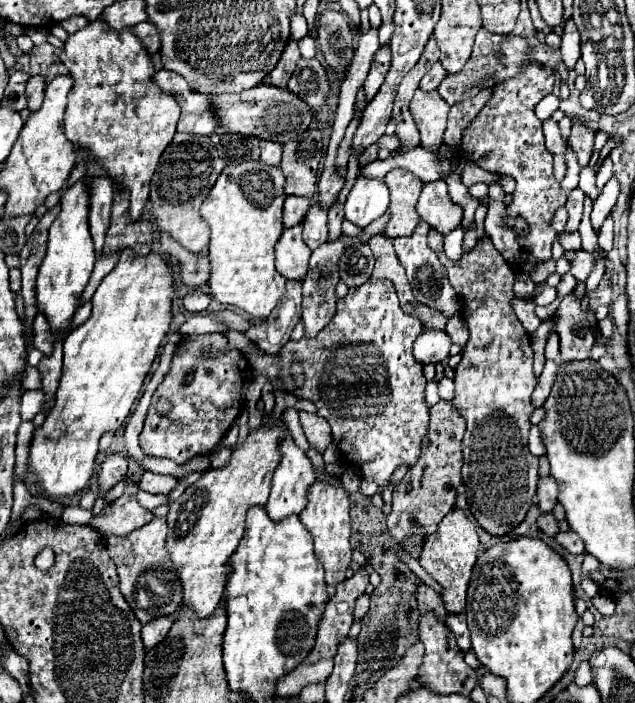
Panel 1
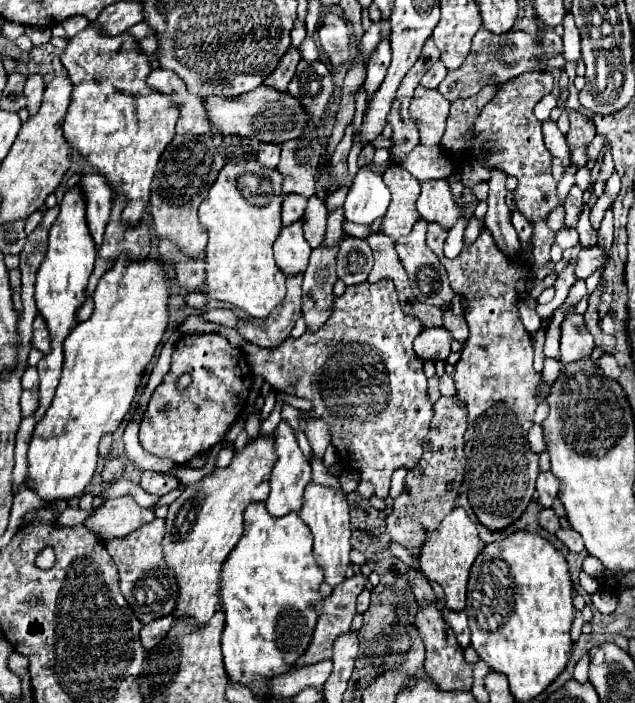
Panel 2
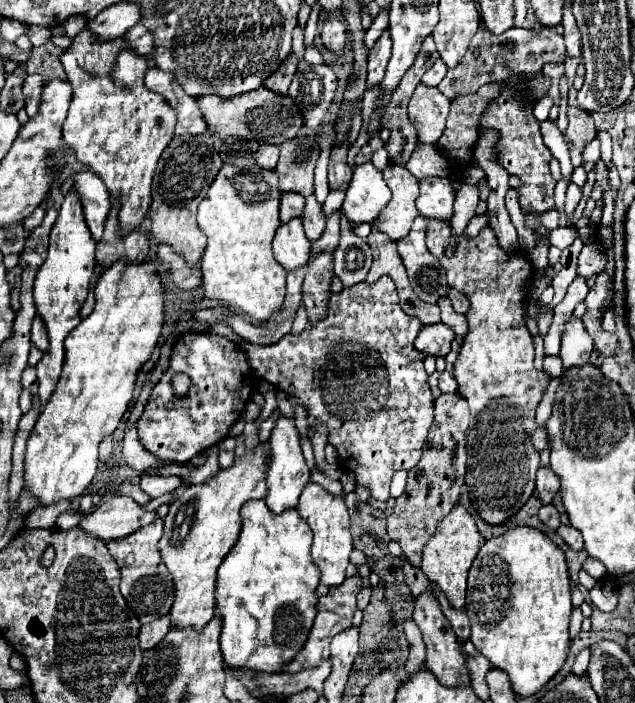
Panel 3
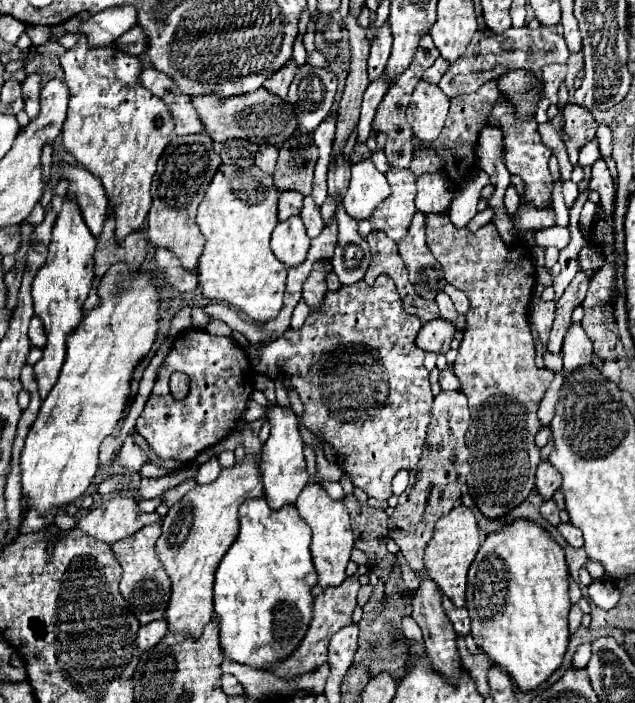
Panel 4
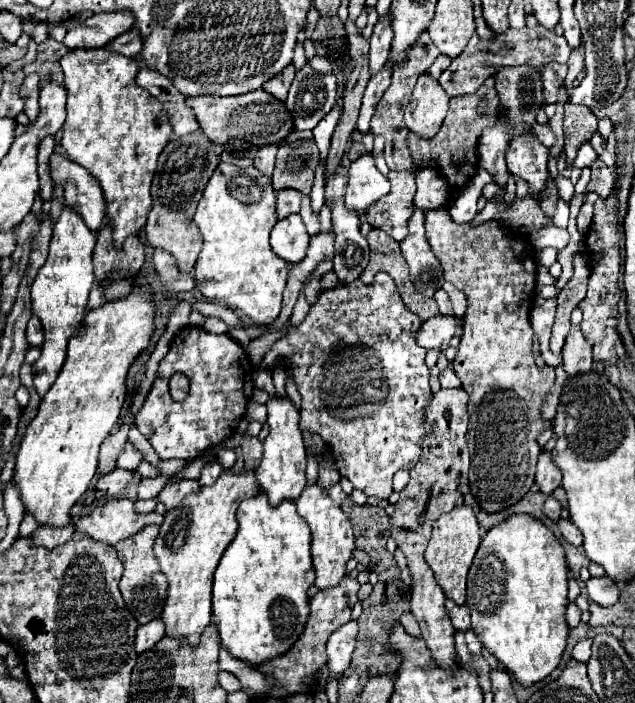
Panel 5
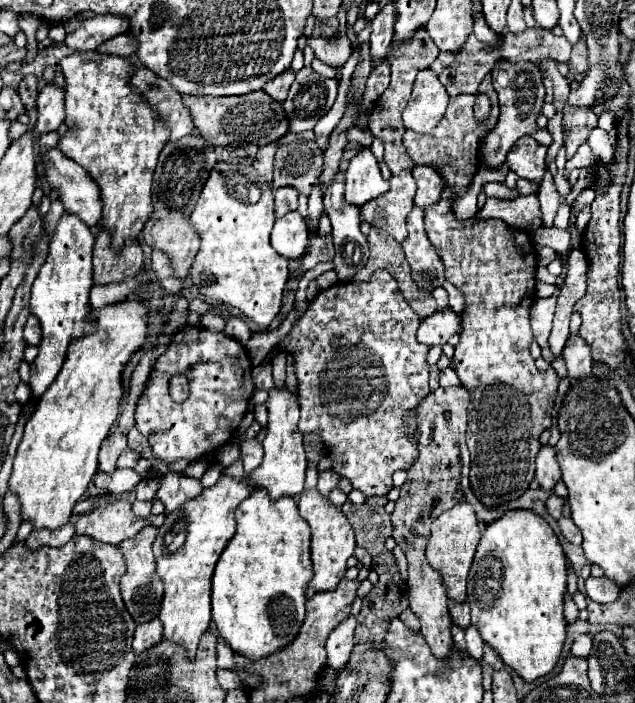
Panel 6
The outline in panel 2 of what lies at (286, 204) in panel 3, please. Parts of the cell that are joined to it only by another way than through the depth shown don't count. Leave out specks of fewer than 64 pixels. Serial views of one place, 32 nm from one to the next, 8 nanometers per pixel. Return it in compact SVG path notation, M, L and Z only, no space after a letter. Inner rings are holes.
M286 194L282 202L282 224L292 224L294 220L300 220L306 208L306 196Z

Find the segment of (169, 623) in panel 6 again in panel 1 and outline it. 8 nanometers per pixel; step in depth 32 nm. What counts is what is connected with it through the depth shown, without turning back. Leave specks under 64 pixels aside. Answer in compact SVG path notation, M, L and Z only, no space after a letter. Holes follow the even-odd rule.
M274 426L272 430L258 428L256 432L248 434L246 442L242 446L236 446L232 450L232 458L224 468L208 470L204 476L188 486L184 494L170 504L170 512L166 516L168 520L168 536L166 536L166 550L170 554L170 562L176 566L180 584L182 584L182 608L194 610L194 614L200 620L206 620L214 614L216 606L222 600L222 588L224 588L224 574L228 572L228 562L232 550L236 550L242 534L244 534L244 518L246 510L254 504L264 506L270 494L270 478L278 464L278 440L282 438L282 426Z

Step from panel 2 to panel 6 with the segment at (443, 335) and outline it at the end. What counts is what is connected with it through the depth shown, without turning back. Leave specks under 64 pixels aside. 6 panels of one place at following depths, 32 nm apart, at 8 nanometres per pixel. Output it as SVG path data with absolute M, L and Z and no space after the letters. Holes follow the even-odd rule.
M448 308L436 310L428 318L424 318L418 328L418 338L428 346L444 346L456 332L460 332L460 316L452 308Z

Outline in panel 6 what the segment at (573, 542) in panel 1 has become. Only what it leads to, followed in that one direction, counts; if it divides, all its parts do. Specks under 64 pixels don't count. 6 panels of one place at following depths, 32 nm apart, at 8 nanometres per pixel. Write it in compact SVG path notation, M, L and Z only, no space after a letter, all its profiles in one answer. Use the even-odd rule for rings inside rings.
M560 518L558 520L558 526L560 526L560 532L562 532L562 536L568 540L568 542L572 542L572 544L582 544L582 534L580 534L580 530L576 528L576 524L570 520L570 518Z

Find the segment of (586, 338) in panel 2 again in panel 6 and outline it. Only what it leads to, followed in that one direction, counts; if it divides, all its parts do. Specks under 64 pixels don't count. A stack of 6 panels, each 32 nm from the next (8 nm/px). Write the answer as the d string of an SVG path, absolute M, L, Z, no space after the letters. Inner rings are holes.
M570 336L562 354L566 358L568 376L572 380L582 380L584 376L590 376L594 360L590 356L588 344L584 344L584 340L580 340L580 336Z

